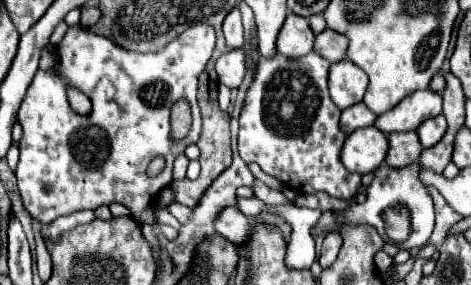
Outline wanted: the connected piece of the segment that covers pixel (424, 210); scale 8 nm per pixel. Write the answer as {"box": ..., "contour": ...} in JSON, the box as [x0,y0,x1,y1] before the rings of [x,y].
{"box":[316,163,434,251],"contour":[[[414,163],[410,167],[404,167],[404,169],[392,169],[392,167],[380,167],[376,169],[376,177],[374,181],[370,183],[368,187],[368,199],[366,203],[362,205],[354,205],[344,217],[338,217],[334,211],[326,211],[322,213],[322,219],[320,223],[316,225],[316,235],[322,231],[322,227],[328,227],[332,225],[336,219],[340,219],[342,223],[368,223],[368,225],[374,225],[376,231],[380,233],[380,237],[386,241],[386,243],[392,243],[388,233],[386,233],[386,225],[384,225],[384,211],[386,209],[400,209],[400,207],[406,207],[408,213],[410,213],[410,237],[404,241],[404,243],[396,243],[400,245],[402,249],[410,251],[410,249],[416,249],[416,247],[424,247],[432,235],[432,227],[434,227],[434,207],[432,207],[432,199],[426,191],[426,187],[420,183],[418,179],[418,171],[420,171],[420,165]]]}

